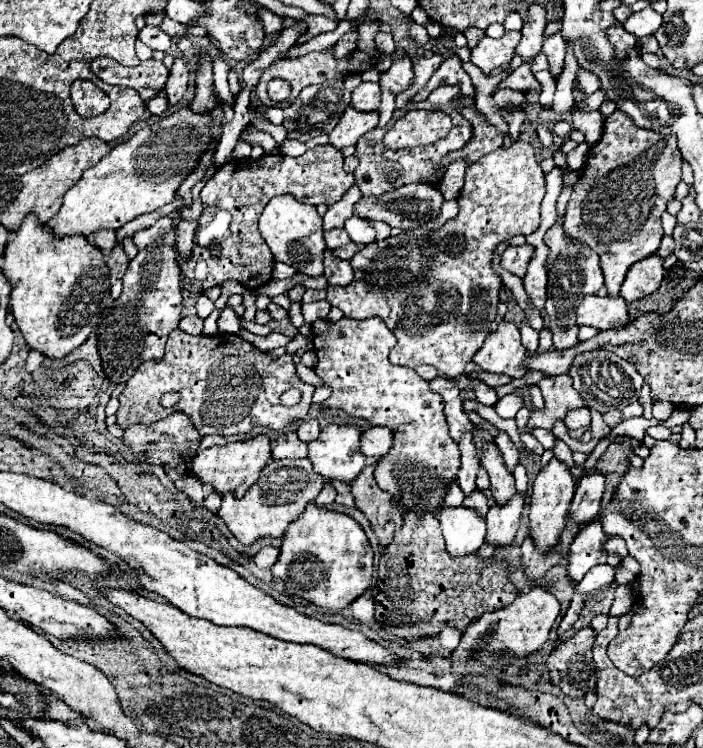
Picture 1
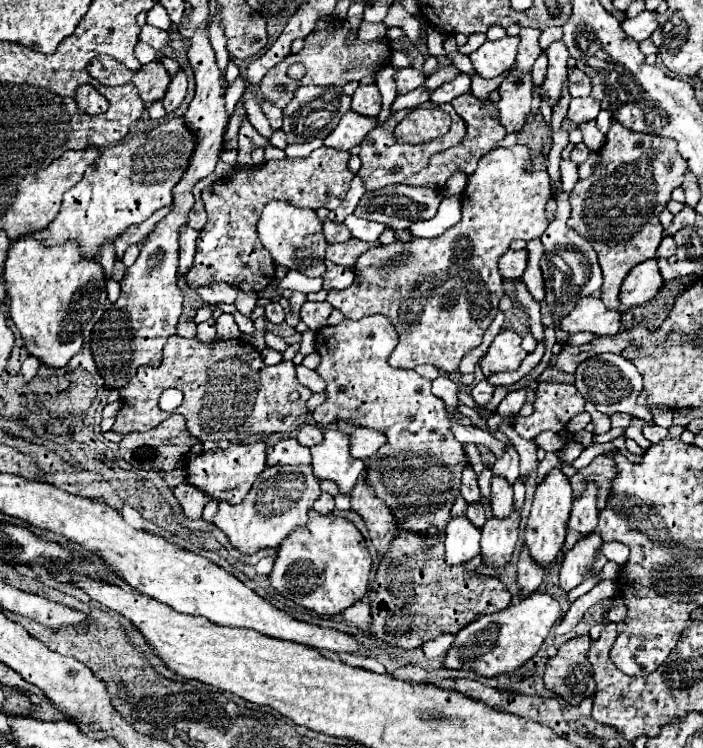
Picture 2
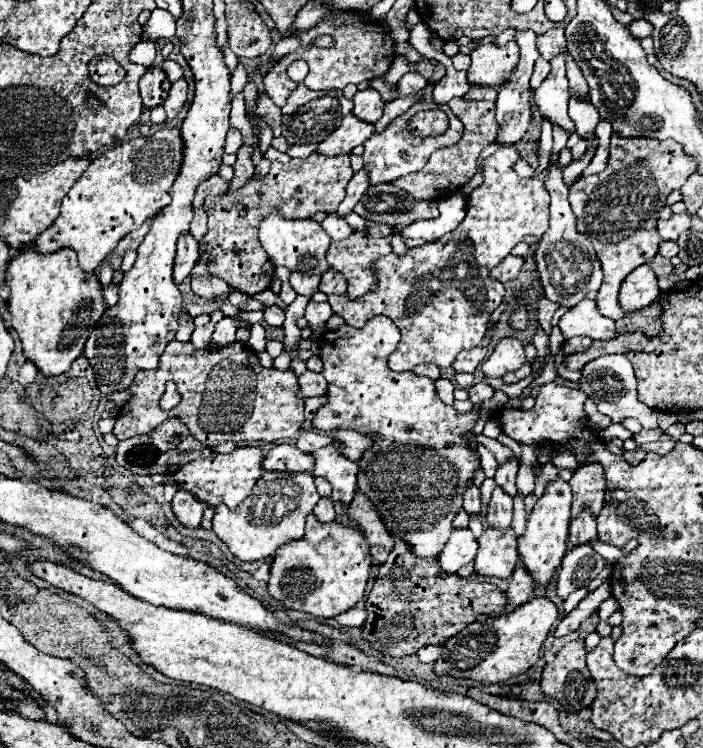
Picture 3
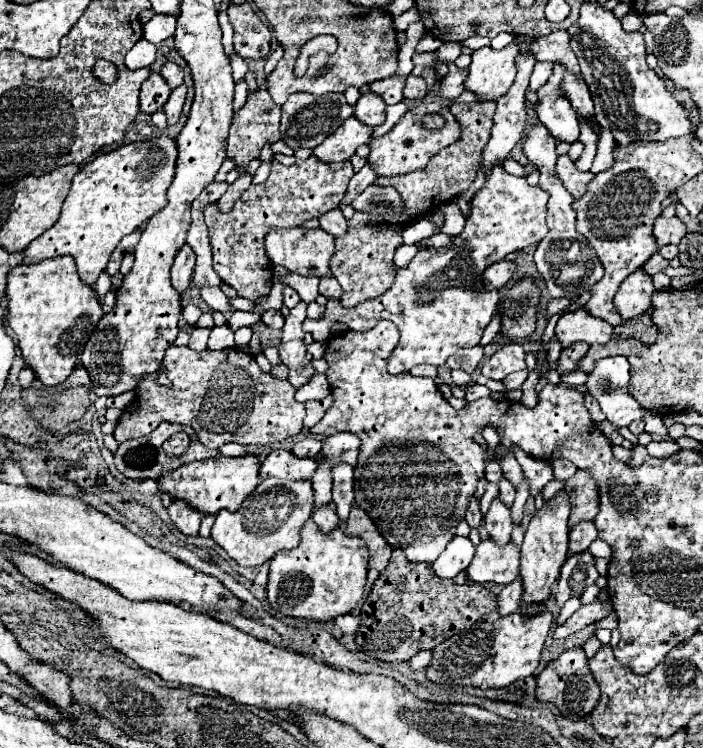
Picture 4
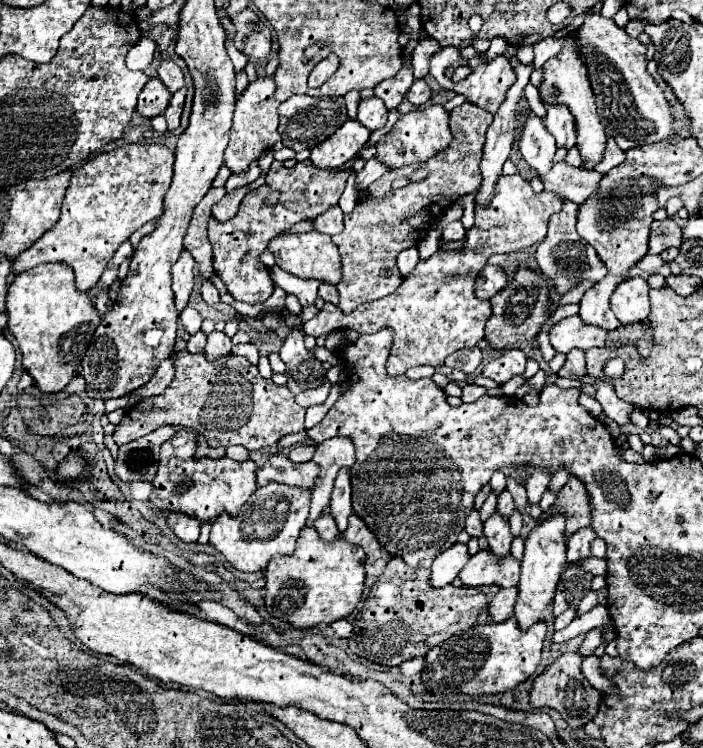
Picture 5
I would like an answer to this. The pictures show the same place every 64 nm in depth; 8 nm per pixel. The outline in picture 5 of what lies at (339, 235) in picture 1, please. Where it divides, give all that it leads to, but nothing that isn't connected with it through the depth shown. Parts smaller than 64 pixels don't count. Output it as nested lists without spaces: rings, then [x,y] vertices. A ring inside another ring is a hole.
[[[334,206],[332,210],[320,214],[320,218],[314,220],[314,228],[318,232],[324,232],[324,234],[340,234],[344,230],[344,220],[342,220],[342,210],[338,206]]]

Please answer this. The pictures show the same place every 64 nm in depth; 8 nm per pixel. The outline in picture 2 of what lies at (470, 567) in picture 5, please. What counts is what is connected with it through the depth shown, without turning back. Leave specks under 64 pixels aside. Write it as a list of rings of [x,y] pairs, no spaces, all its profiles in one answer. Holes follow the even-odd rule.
[[[512,508],[510,516],[496,518],[490,516],[482,528],[484,536],[480,540],[482,556],[486,564],[492,566],[504,566],[516,546],[518,540],[518,524],[520,524],[520,512]]]

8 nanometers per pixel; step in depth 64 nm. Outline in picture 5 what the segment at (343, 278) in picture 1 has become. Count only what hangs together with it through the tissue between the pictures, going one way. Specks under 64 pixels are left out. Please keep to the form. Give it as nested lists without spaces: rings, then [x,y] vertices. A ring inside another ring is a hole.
[[[322,282],[320,288],[318,288],[318,296],[324,298],[326,302],[338,304],[338,288],[336,288],[336,284],[326,284],[326,282]]]

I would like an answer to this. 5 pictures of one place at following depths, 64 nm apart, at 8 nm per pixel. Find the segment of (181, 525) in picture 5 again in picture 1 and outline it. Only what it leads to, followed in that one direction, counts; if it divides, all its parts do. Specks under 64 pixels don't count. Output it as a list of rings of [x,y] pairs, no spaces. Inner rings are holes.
[[[184,474],[184,476],[180,476],[176,482],[176,488],[178,490],[182,490],[190,500],[194,500],[196,504],[202,504],[204,502],[204,492],[202,492],[202,482],[200,480],[196,480],[196,476],[194,474]]]

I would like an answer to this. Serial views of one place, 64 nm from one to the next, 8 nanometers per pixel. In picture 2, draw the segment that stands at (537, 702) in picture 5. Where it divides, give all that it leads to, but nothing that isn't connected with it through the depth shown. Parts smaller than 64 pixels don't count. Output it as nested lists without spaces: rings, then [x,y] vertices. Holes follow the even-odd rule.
[[[588,634],[564,642],[556,656],[546,664],[544,684],[554,694],[562,696],[568,704],[580,704],[594,694],[592,664],[588,660],[588,648],[592,638]]]

